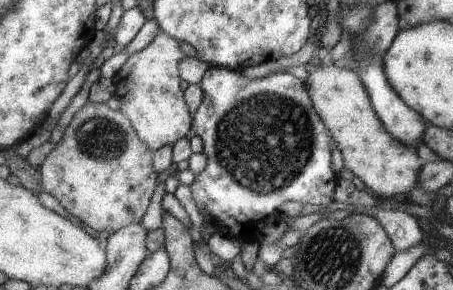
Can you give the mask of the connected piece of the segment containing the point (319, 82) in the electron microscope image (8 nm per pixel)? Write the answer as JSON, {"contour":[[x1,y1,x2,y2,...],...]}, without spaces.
{"contour":[[325,61,320,69,308,76,306,83,313,103,316,103,316,111,331,129,335,144,341,148,346,167,382,201,389,201,399,193,408,196,419,185,423,171,418,149,416,145,398,140,385,127,360,75,355,70,341,69]]}

